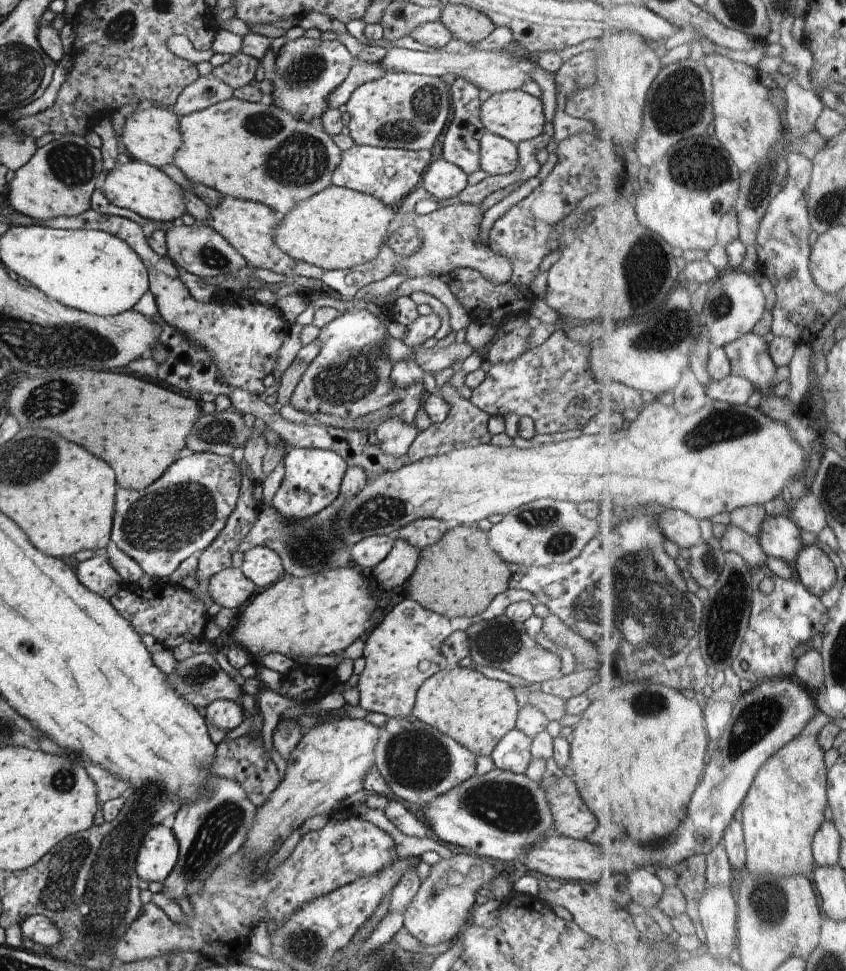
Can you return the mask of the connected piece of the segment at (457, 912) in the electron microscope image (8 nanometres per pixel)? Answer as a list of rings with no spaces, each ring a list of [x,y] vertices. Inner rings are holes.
[[[453,854],[450,858],[440,858],[439,862],[430,866],[429,875],[421,881],[418,894],[403,913],[405,930],[426,946],[436,946],[446,940],[456,941],[474,910],[478,890],[496,878],[496,869],[486,859],[478,855]],[[457,867],[463,868],[464,881],[457,886],[450,885],[448,876]]]

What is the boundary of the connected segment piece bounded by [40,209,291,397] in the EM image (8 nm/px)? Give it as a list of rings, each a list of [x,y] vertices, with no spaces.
[[[88,209],[80,216],[58,217],[40,221],[42,227],[53,229],[78,229],[106,231],[127,242],[140,257],[146,267],[149,278],[149,291],[155,296],[157,314],[166,324],[176,328],[184,340],[202,346],[216,362],[222,380],[234,388],[246,390],[249,394],[263,397],[265,391],[262,380],[273,373],[278,362],[280,346],[291,325],[286,321],[276,306],[263,305],[257,300],[242,297],[240,293],[230,293],[226,300],[213,298],[208,303],[197,301],[182,278],[180,270],[167,256],[160,256],[150,248],[144,237],[142,227],[134,220],[118,215],[104,215]]]

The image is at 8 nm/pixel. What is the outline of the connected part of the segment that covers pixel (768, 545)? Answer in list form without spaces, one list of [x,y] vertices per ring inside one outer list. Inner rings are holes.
[[[783,513],[769,516],[759,537],[771,557],[782,557],[796,563],[806,546],[802,529],[791,513]]]

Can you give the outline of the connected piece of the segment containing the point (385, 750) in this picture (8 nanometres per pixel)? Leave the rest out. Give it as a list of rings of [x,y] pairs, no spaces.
[[[412,714],[402,718],[398,716],[390,717],[386,724],[379,728],[374,756],[375,766],[382,774],[382,778],[391,793],[398,796],[400,800],[407,800],[409,803],[412,802],[412,804],[421,805],[422,807],[477,774],[477,757],[475,754],[472,754],[470,750],[464,748],[437,728],[428,726],[425,722],[418,720]]]

